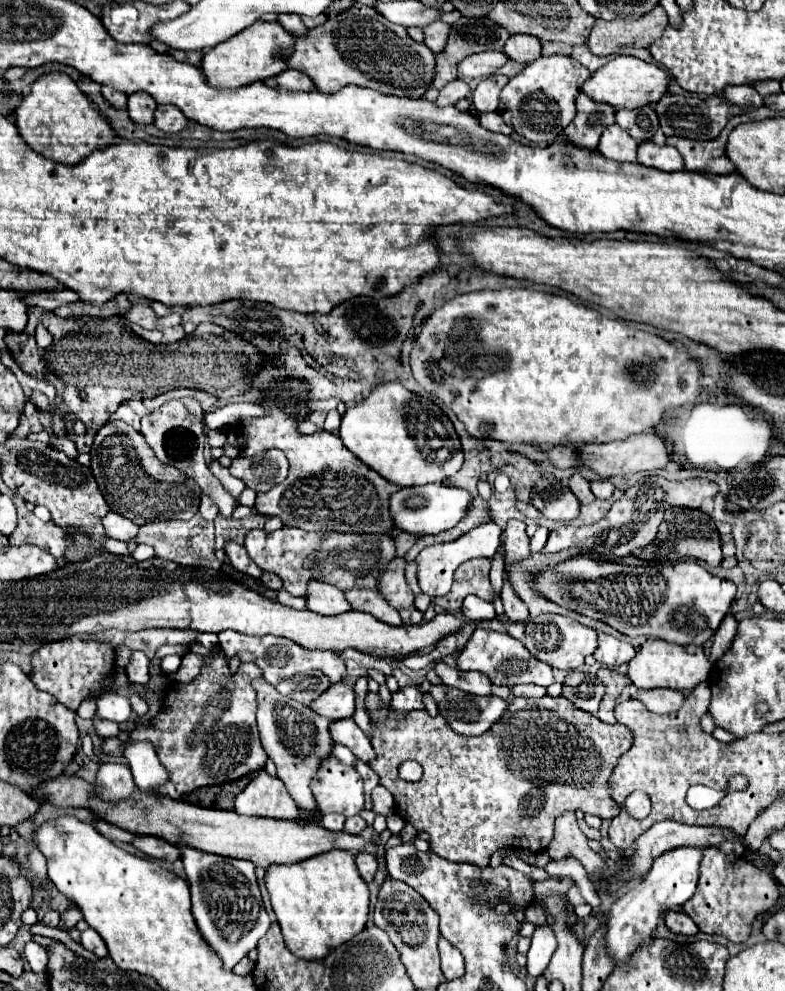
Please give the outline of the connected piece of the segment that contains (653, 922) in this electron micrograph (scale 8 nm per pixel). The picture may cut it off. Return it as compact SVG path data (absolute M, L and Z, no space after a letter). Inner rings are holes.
M681 847L657 857L647 877L639 881L633 891L629 891L617 903L613 903L607 921L607 953L615 957L615 965L625 963L639 943L651 939L663 911L681 909L685 899L689 899L695 893L703 849L705 847Z

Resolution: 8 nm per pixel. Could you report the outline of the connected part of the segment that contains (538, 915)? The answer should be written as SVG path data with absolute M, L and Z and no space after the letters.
M531 903L529 907L527 907L527 911L525 911L525 921L531 921L533 925L545 925L545 911L543 911L543 907L539 905L539 903Z

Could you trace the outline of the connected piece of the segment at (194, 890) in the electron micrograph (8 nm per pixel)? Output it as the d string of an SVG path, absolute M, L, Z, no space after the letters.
M181 847L187 881L191 887L193 917L205 941L217 951L225 969L235 967L259 939L267 933L271 921L265 913L261 893L255 879L255 865L251 861L203 853L191 847Z

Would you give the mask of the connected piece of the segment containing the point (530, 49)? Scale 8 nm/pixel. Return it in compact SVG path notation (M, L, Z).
M511 35L503 51L509 59L529 65L541 57L541 41L533 35Z

